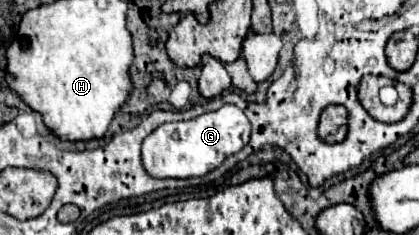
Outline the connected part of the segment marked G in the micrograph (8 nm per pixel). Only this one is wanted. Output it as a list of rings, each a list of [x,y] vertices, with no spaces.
[[[236,105],[204,113],[190,121],[164,123],[142,143],[142,163],[152,177],[202,177],[216,169],[226,157],[238,153],[250,139],[250,121]]]

